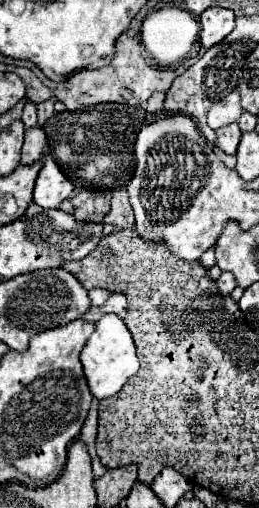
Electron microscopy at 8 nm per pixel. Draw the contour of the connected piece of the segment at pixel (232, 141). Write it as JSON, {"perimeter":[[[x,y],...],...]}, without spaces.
{"perimeter":[[[228,124],[226,128],[220,128],[216,130],[216,146],[226,152],[226,154],[236,154],[236,148],[238,148],[238,142],[240,142],[240,128],[238,124]]]}

